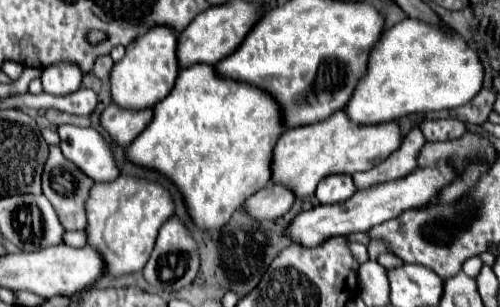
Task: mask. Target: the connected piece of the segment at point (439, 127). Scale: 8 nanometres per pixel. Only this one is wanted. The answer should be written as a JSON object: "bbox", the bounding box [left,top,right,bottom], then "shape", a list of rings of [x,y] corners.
{"bbox":[420,119,466,141],"shape":[[[424,119],[420,131],[428,141],[448,141],[462,137],[466,125],[460,119]]]}

